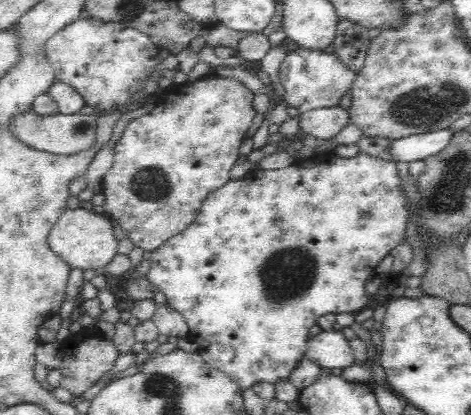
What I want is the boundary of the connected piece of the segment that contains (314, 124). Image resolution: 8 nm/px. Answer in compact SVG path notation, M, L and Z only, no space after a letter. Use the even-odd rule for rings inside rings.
M341 105L319 107L299 116L302 136L331 139L351 126L350 110Z

